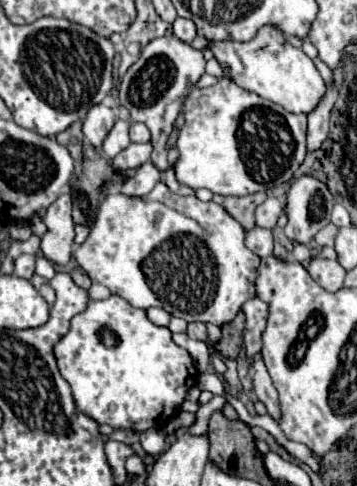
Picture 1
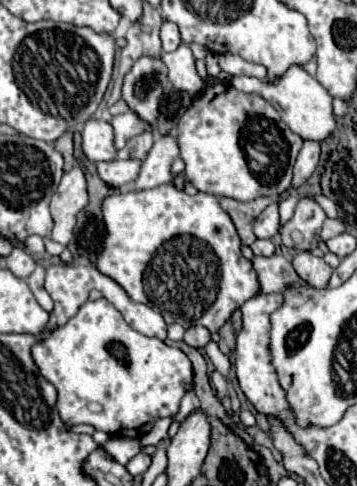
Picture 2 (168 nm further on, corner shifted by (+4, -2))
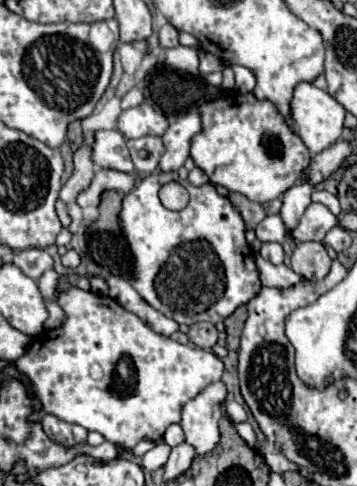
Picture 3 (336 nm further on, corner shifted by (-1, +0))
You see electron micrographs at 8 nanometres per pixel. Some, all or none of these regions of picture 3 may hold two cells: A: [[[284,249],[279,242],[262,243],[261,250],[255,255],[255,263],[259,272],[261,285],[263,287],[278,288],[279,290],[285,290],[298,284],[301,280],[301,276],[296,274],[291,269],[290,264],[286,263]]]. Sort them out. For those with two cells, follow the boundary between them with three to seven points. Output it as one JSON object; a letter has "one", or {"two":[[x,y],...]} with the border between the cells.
{"A":{"two":[[258,255],[275,264],[285,262]]}}

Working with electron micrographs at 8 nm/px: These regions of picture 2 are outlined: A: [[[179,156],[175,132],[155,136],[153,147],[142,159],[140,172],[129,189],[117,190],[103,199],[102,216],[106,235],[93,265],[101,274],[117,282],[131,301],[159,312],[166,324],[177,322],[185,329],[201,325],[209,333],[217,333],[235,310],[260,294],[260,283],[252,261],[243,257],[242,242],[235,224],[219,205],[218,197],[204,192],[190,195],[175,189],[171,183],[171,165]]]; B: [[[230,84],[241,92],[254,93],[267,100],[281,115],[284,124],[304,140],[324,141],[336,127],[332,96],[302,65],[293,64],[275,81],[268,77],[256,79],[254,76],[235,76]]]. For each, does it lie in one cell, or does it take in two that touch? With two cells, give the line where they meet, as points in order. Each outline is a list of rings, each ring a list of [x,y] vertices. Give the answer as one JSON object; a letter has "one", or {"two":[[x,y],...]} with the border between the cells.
{"A":{"two":[[170,183],[162,183],[139,191],[128,189]]},"B":"one"}

